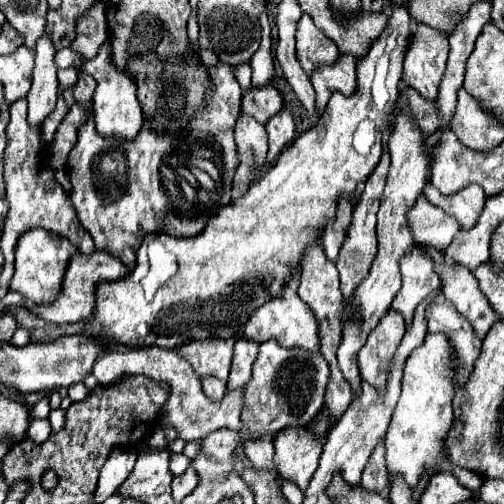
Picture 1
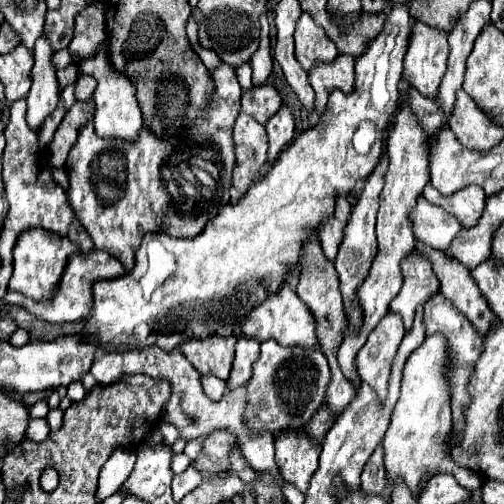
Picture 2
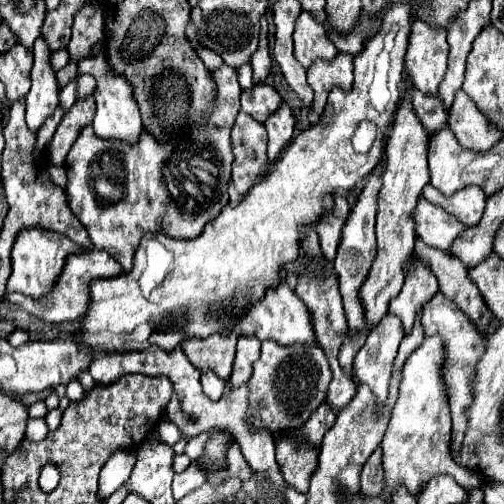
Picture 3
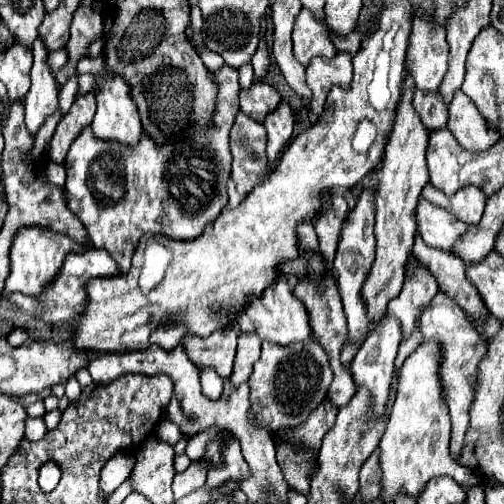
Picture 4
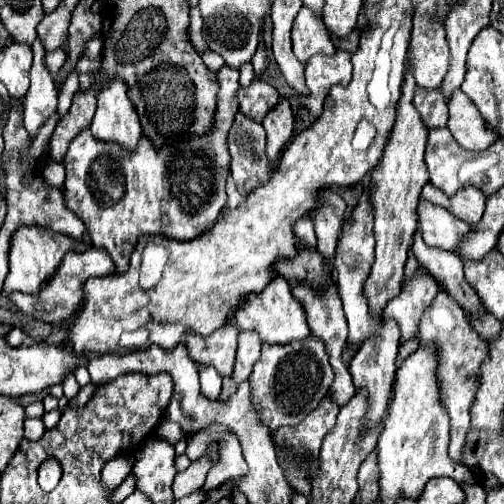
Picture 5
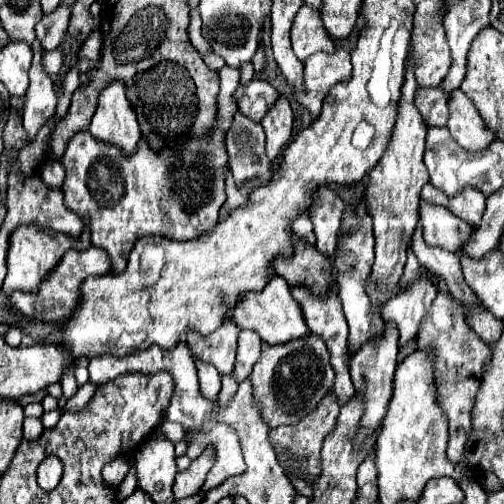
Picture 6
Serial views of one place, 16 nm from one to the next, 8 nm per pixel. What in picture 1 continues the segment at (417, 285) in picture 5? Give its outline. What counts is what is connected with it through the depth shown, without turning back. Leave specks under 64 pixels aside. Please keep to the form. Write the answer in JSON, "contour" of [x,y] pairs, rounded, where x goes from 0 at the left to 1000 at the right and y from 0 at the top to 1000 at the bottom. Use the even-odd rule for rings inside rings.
{"contour":[[[825,488],[810,508],[802,508],[794,536],[798,536],[798,571],[790,587],[778,595],[778,615],[802,627],[810,651],[817,643],[825,607],[837,595],[845,595],[861,575],[869,575],[873,552],[857,532],[857,516],[849,516],[849,508],[841,508],[841,500],[833,500]]]}

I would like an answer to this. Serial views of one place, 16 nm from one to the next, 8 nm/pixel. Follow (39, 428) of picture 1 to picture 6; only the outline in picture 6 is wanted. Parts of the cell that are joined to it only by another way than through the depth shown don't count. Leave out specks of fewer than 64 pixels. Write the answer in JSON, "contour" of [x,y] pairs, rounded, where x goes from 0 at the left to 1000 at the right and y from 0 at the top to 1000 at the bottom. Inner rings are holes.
{"contour":[[[52,829],[48,845],[44,845],[44,857],[48,857],[52,873],[71,873],[83,861],[83,837],[79,837],[79,829]]]}

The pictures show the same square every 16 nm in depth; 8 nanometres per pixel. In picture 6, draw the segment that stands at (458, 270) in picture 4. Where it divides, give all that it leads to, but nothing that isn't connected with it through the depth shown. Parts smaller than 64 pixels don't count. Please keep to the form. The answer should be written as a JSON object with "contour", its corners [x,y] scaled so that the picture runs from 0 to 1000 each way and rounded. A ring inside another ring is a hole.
{"contour":[[[829,444],[829,452],[817,464],[817,488],[813,492],[825,504],[825,512],[833,516],[833,524],[841,524],[845,536],[865,540],[869,548],[877,548],[885,556],[885,563],[893,567],[897,587],[905,587],[909,595],[917,595],[929,607],[948,599],[944,583],[929,571],[929,563],[917,552],[909,504],[881,500],[877,492],[857,492],[857,488],[841,484],[841,468],[833,460],[833,444]]]}

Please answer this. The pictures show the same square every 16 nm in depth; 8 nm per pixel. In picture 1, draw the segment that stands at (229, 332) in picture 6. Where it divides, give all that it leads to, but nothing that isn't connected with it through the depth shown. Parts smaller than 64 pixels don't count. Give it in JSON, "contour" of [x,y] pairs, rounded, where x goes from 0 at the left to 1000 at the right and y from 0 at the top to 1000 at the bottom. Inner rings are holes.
{"contour":[[[417,671],[417,675],[381,675],[357,687],[361,706],[381,722],[393,746],[429,746],[437,754],[452,750],[460,706],[464,706],[464,671]]]}

